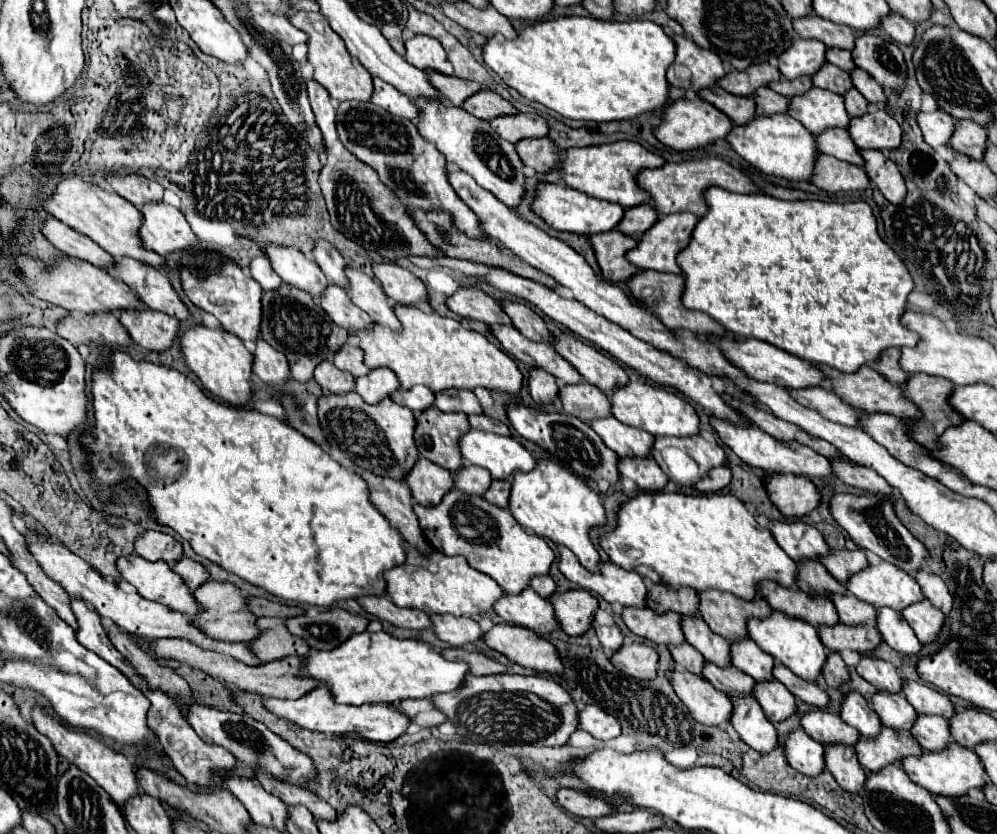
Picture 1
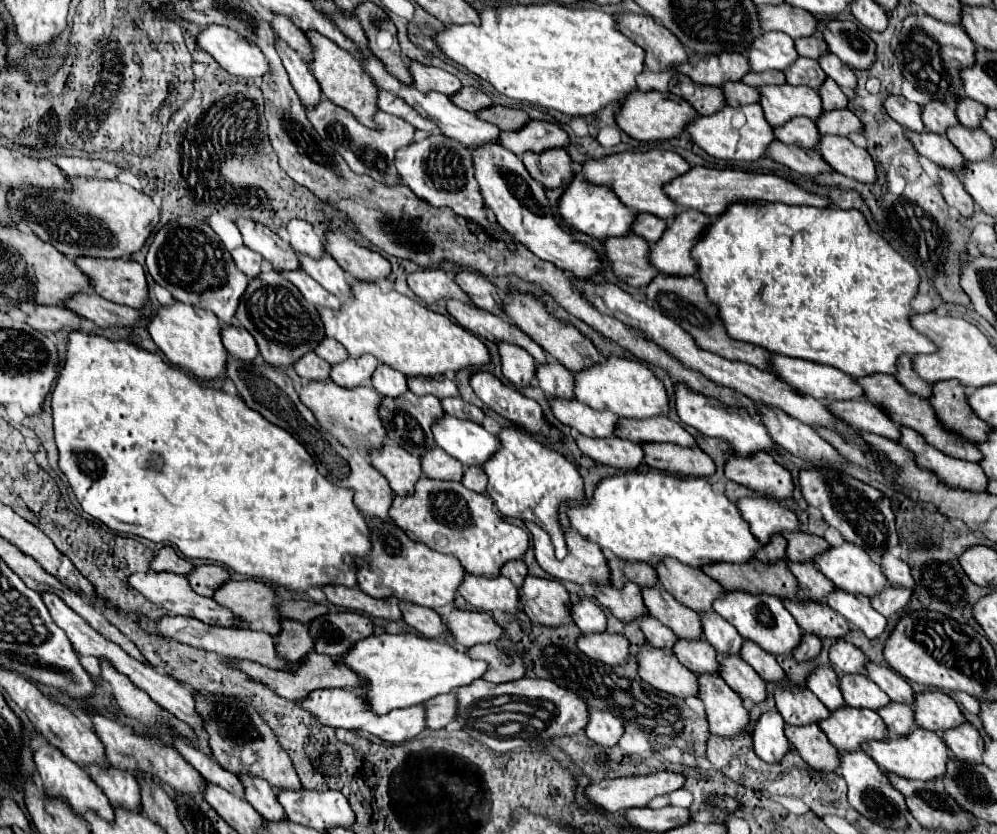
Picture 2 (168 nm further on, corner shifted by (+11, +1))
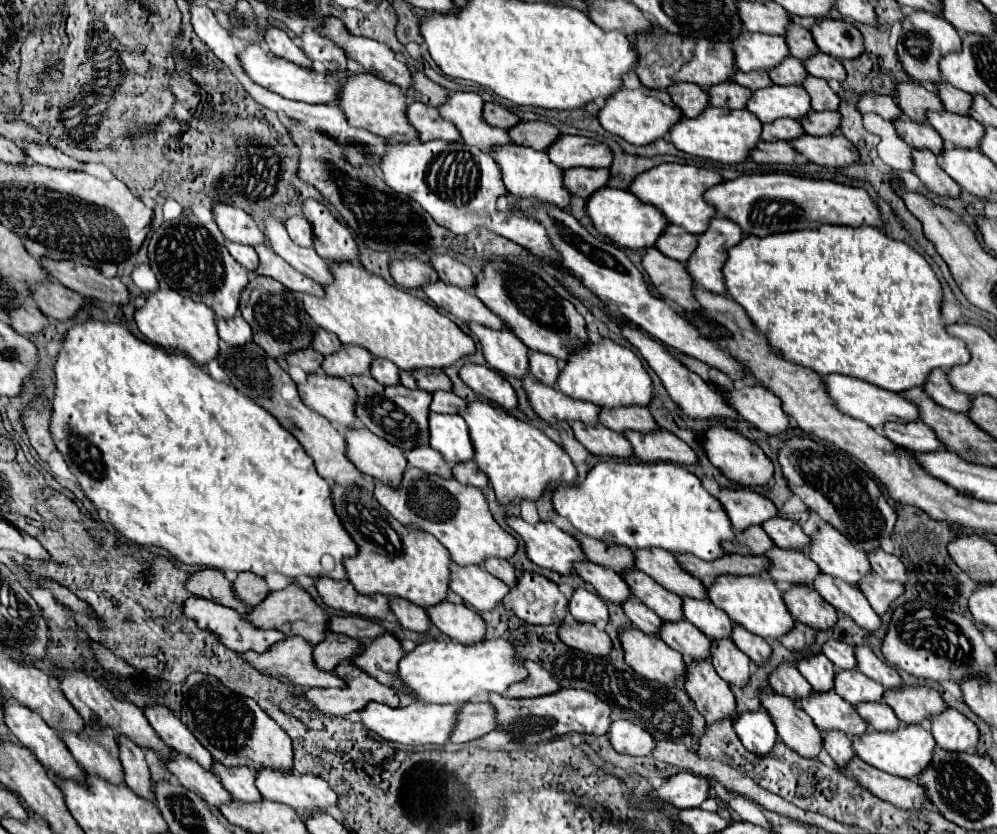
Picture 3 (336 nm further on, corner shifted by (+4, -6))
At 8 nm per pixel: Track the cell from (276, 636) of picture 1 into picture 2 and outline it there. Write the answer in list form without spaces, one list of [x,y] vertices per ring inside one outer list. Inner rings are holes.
[[[283,619],[281,633],[277,635],[277,653],[295,663],[311,653],[313,645],[315,637],[309,633],[309,625],[293,619]]]

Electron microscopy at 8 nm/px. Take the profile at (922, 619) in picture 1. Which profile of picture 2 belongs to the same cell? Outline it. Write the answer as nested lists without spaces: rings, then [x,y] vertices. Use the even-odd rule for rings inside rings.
[[[887,585],[881,593],[871,597],[871,605],[883,617],[891,617],[897,611],[905,611],[909,605],[909,599],[911,599],[911,589]]]

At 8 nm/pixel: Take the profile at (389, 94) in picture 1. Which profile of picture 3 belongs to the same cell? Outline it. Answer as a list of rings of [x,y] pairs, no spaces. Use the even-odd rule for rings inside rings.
[[[412,102],[406,108],[406,116],[408,116],[408,122],[416,128],[418,138],[422,142],[436,140],[436,138],[446,140],[446,142],[454,142],[460,138],[458,128],[452,122],[442,120],[438,114],[438,108],[434,108],[434,106]]]

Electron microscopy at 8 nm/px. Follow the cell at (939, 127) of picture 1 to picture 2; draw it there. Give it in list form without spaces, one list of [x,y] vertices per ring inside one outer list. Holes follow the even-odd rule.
[[[889,95],[885,101],[883,101],[883,109],[885,113],[895,119],[899,125],[903,125],[905,129],[911,129],[911,131],[923,131],[925,127],[921,125],[921,107],[917,103],[911,103],[907,101],[905,97],[901,95]]]

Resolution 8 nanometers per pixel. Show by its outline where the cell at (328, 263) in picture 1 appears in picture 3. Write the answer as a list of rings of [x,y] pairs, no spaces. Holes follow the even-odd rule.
[[[292,216],[284,222],[290,238],[304,248],[312,248],[314,246],[314,232],[312,232],[312,224],[308,224],[308,220],[304,220],[304,216]]]

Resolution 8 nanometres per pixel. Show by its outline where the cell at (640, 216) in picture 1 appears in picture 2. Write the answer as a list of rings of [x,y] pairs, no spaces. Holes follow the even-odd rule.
[[[639,213],[635,223],[633,223],[633,233],[641,235],[643,239],[647,239],[653,245],[653,241],[661,239],[661,235],[665,233],[667,225],[669,223],[661,221],[659,217],[653,217],[653,215],[647,215],[647,213]]]

